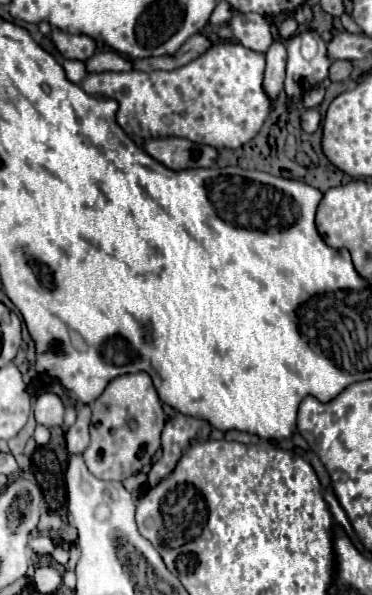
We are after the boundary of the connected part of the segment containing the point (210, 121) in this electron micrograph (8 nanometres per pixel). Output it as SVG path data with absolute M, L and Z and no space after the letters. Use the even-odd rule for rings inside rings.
M218 42L210 46L204 54L200 54L190 64L176 68L172 72L166 70L152 70L152 72L100 72L100 74L88 74L80 86L84 92L94 96L108 96L118 102L116 122L118 126L136 138L164 138L164 136L180 136L188 138L196 144L206 144L216 150L230 148L236 150L250 142L260 128L264 126L272 100L264 92L262 80L264 80L264 54L254 52L250 48L244 48L240 42Z

